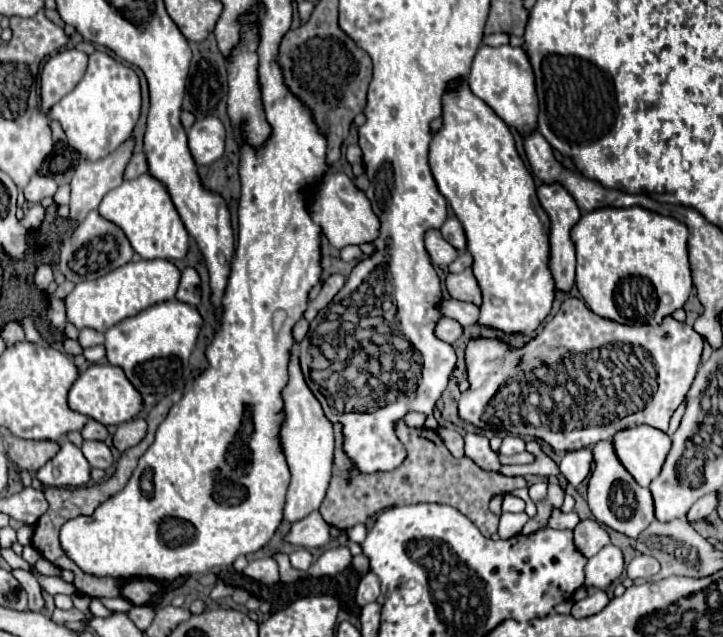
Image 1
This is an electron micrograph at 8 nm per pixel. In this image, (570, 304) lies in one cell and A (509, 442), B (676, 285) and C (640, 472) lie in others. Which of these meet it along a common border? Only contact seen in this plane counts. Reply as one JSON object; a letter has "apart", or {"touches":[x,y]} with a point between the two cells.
{"A":{"touches":[517,436]},"B":{"touches":[620,323]},"C":{"touches":[638,425]}}

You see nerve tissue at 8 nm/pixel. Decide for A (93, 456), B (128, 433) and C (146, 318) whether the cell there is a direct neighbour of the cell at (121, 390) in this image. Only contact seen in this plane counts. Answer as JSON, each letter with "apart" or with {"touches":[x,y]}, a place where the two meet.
{"A":"apart","B":{"touches":[129,420]},"C":{"touches":[125,377]}}

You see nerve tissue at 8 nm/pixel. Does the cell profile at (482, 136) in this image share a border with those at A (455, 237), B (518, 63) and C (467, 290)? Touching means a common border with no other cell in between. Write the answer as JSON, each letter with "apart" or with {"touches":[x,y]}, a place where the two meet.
{"A":{"touches":[462,229]},"B":{"touches":[487,104]},"C":{"touches":[478,284]}}

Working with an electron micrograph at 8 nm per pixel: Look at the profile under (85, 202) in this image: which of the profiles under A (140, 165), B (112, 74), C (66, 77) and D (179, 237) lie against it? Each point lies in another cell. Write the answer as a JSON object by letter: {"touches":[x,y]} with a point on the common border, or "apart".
{"A":{"touches":[125,166]},"B":{"touches":[106,155]},"C":"apart","D":{"touches":[107,193]}}

